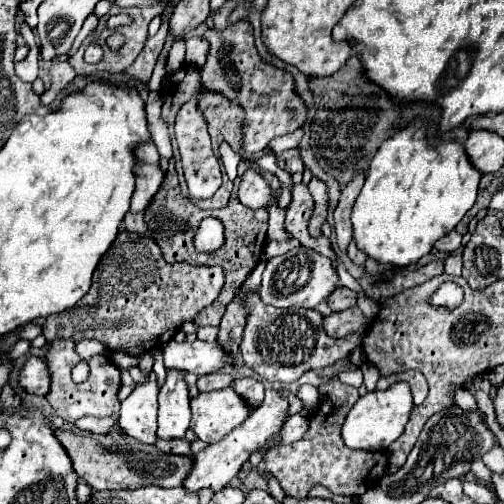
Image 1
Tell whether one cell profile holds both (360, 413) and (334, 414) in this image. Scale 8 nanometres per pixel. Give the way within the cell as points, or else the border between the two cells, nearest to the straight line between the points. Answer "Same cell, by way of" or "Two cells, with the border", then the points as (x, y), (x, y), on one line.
Two cells, with the border (360, 397), (351, 407), (351, 410), (348, 410), (341, 429), (341, 437), (349, 449), (386, 452)

